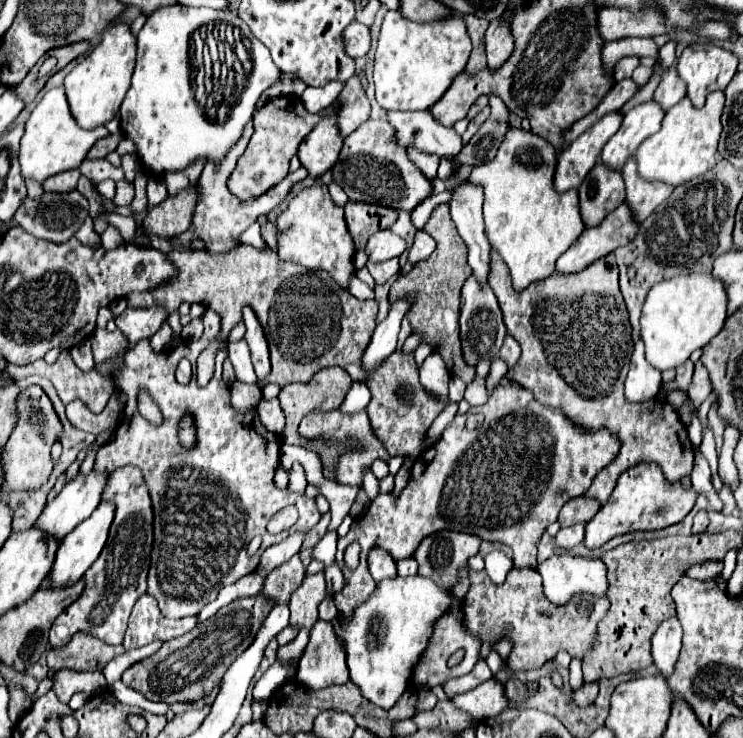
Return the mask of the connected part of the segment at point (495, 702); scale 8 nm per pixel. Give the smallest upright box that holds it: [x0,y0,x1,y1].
[452,677,510,719]

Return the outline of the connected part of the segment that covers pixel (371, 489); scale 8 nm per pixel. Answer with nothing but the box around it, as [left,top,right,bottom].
[362,467,378,499]

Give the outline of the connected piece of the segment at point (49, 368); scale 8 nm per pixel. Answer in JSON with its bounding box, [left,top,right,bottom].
[2,351,114,413]

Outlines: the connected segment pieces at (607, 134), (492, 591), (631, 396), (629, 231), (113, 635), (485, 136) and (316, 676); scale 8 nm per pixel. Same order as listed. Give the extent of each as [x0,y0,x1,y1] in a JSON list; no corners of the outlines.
[[554,113,622,193],[462,567,610,673],[624,341,662,403],[556,203,638,275],[50,465,154,647],[458,94,508,167],[296,621,350,689]]

